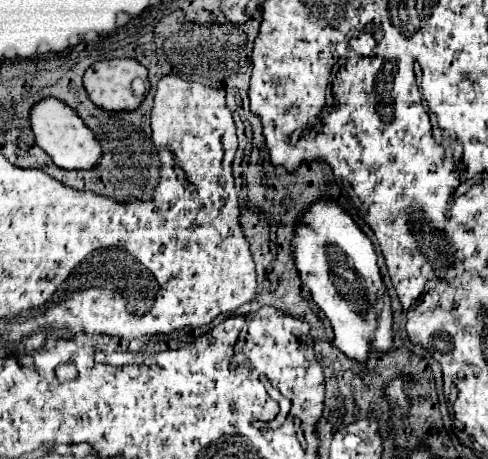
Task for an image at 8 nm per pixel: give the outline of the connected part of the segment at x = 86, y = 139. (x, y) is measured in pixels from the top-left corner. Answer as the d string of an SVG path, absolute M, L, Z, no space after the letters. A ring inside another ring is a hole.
M46 98L34 104L30 122L32 122L34 136L36 136L36 144L54 160L56 166L64 170L88 170L88 168L96 168L96 164L100 162L102 146L96 140L96 134L64 102L56 98Z

